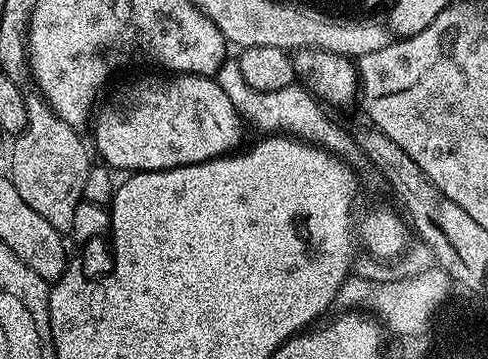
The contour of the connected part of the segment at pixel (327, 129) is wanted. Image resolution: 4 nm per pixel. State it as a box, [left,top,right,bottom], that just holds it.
[216,61,359,160]

